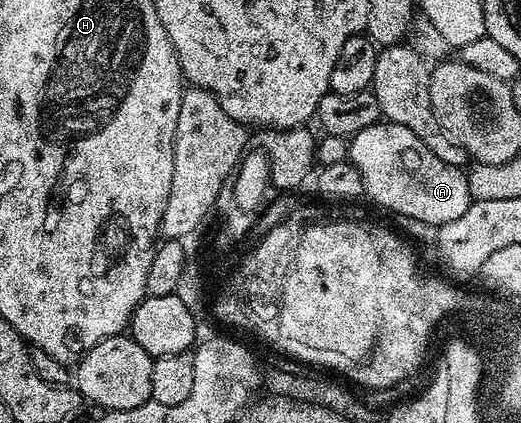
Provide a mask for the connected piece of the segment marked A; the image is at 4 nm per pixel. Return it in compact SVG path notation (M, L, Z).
M384 119L376 121L371 127L359 131L359 135L352 137L348 144L348 161L357 168L363 179L365 197L397 213L398 218L423 219L425 225L440 227L452 221L457 222L459 215L463 215L463 211L467 211L471 204L466 170L451 163L443 163L443 159L439 159L439 155L428 149L419 135L415 135L415 131L399 127L399 123Z

